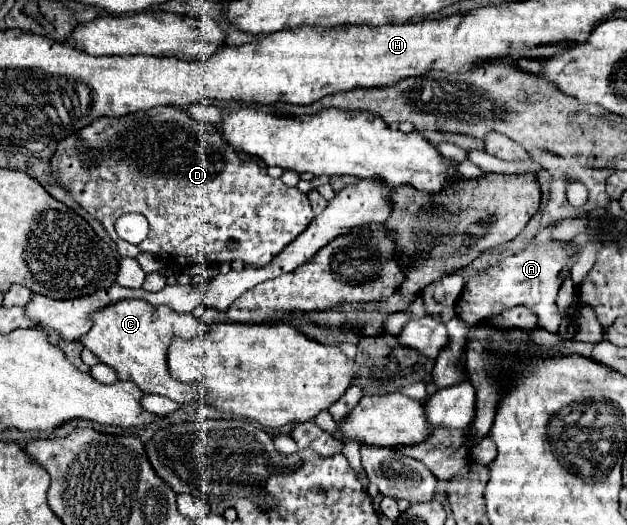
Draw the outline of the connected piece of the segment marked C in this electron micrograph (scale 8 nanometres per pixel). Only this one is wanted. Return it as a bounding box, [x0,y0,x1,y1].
[80,301,208,403]

